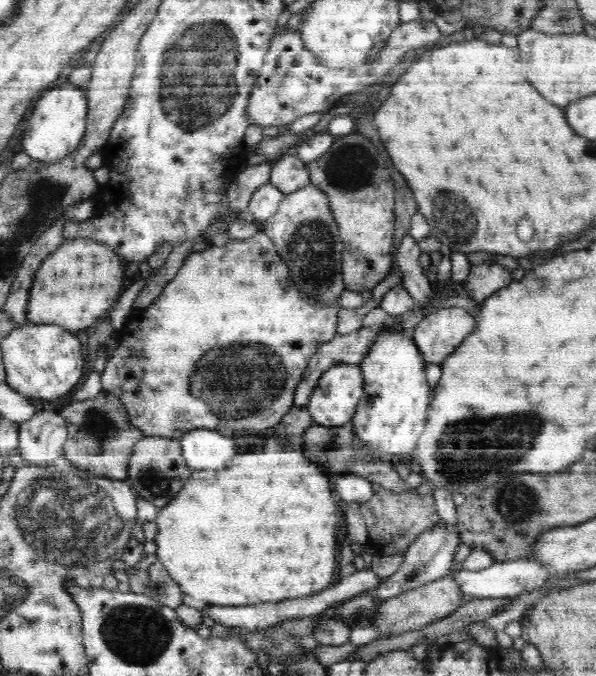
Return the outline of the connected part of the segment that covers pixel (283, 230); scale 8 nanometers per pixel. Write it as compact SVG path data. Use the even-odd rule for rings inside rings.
M304 185L300 190L285 195L274 217L265 221L264 225L264 233L273 240L277 253L290 269L293 281L296 281L297 288L301 290L304 298L309 298L309 300L315 298L324 304L330 304L340 298L342 292L346 290L341 271L342 239L330 205L328 205L328 195L318 185Z

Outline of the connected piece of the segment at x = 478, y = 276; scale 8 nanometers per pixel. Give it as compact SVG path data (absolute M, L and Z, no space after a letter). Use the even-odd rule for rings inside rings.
M493 262L471 266L465 283L465 295L475 300L478 305L486 301L492 294L507 288L512 282L511 271Z

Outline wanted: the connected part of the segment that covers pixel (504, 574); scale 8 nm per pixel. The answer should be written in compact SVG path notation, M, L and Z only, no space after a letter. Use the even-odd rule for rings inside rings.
M534 559L508 560L504 563L492 563L488 568L478 572L470 572L460 569L452 574L454 582L462 594L472 596L473 599L479 598L502 598L514 597L519 594L530 592L544 586L544 582L552 577L550 571L544 569L544 565Z

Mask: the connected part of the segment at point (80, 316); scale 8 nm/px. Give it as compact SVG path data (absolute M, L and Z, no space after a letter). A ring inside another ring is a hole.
M94 239L66 240L44 260L36 271L30 292L27 322L37 325L56 324L76 334L107 316L112 304L118 302L124 288L124 262L120 253Z

